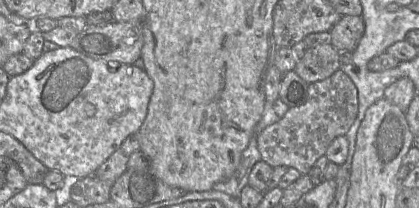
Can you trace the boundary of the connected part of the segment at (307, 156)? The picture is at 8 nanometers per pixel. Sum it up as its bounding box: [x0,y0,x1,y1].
[256,70,359,175]

